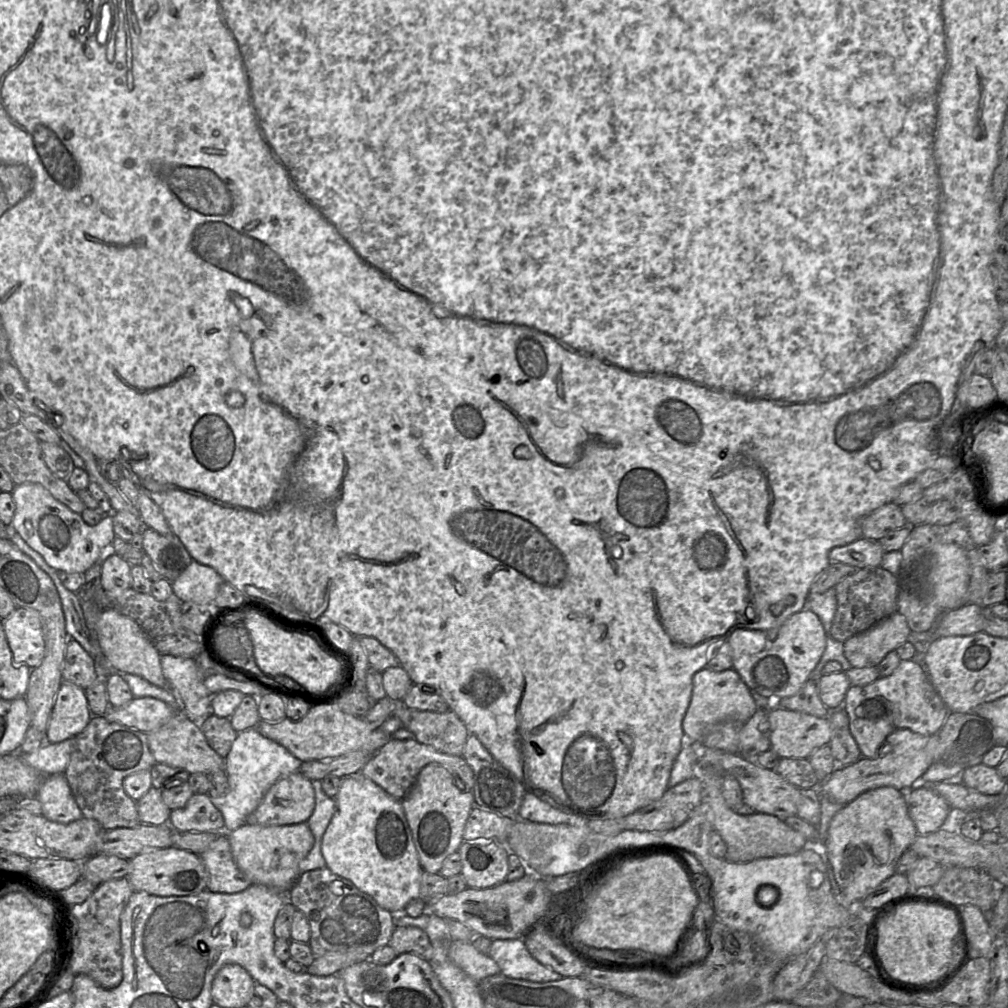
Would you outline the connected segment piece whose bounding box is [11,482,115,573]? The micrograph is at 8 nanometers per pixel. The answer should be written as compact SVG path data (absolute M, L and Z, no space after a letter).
M26 482L15 485L11 495L15 503L11 525L21 538L55 570L67 573L84 573L93 564L101 562L105 553L110 549L115 537L111 514L105 514L97 525L89 526L80 514L71 511L67 506L56 500L47 489L37 483Z

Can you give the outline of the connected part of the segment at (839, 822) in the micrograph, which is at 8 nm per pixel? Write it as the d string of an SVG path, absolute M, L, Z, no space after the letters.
M881 787L864 792L846 804L832 818L827 838L822 844L825 863L830 864L839 885L838 902L848 908L859 903L884 880L895 874L895 866L900 856L910 848L918 833L908 812L906 791L893 787Z

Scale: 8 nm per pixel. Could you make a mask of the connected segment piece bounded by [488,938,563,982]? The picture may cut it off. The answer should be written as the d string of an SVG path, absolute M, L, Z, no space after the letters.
M523 938L492 940L488 956L499 965L500 973L509 978L549 982L563 977L534 959Z

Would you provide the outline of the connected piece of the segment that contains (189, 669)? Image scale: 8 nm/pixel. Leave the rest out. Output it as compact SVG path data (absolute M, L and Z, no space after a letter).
M160 655L160 663L168 688L176 694L183 713L195 722L212 715L212 695L203 684L205 676L195 660Z

